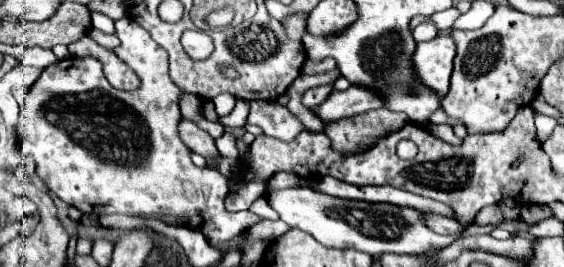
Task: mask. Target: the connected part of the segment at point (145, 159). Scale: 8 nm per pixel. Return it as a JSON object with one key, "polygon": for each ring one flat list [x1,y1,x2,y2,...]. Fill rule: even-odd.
{"polygon":[[128,16,122,18,122,20,115,21,115,30,117,37,120,40,120,45,115,48,119,58,123,61,129,61,131,68,134,68,140,76,142,76,142,86,134,92,122,92,122,90,116,90,110,86,110,82,106,80,104,72,102,72,102,64,96,60,96,58,68,58,68,60,62,60,50,68,44,68,42,70,42,76,34,82,34,86,24,94,24,100,22,100,22,112,20,112,20,120,18,120,18,144,20,144,20,152,30,156,34,162,36,162,36,170,38,170,38,176,46,182,48,190,52,190,58,198,62,198,66,204,82,210,82,214,86,216,100,216,100,214,126,214,126,216,174,216,174,218,188,218,186,224,178,222,178,226,192,226,194,230,200,230,206,234,206,240,210,242,210,246,222,246,226,244,230,238,238,236,240,232,244,232,246,228,250,228,252,224,260,222,262,218,250,210,243,210,241,212,228,212,224,208,224,190,228,190,228,178,222,176,218,170,212,170,212,168,196,168,192,164,192,150,180,140,180,134,178,134,178,124,182,120,182,114,180,114,180,108,178,108,178,100,180,100,180,94,182,90,178,86,174,86,174,82,170,80,168,76,168,54,150,38,150,34,138,26,134,20,130,20]]}

